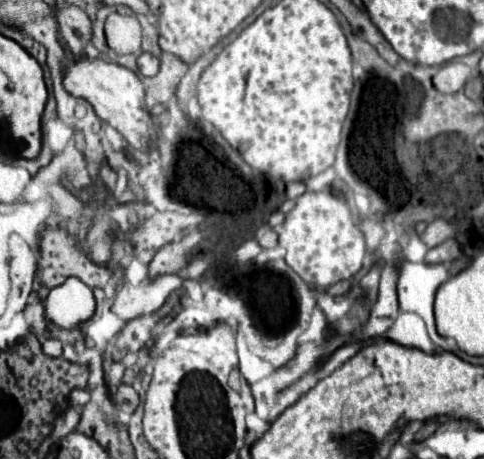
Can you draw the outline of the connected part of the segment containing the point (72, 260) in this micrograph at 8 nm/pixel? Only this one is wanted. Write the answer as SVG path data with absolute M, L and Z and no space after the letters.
M43 226L39 232L39 278L41 278L41 282L47 288L55 288L55 286L61 286L71 276L79 278L89 288L95 288L95 286L101 288L109 280L111 270L89 262L89 258L85 258L83 250L77 246L77 242L73 240L73 236L67 230L59 230L59 228L49 230Z

